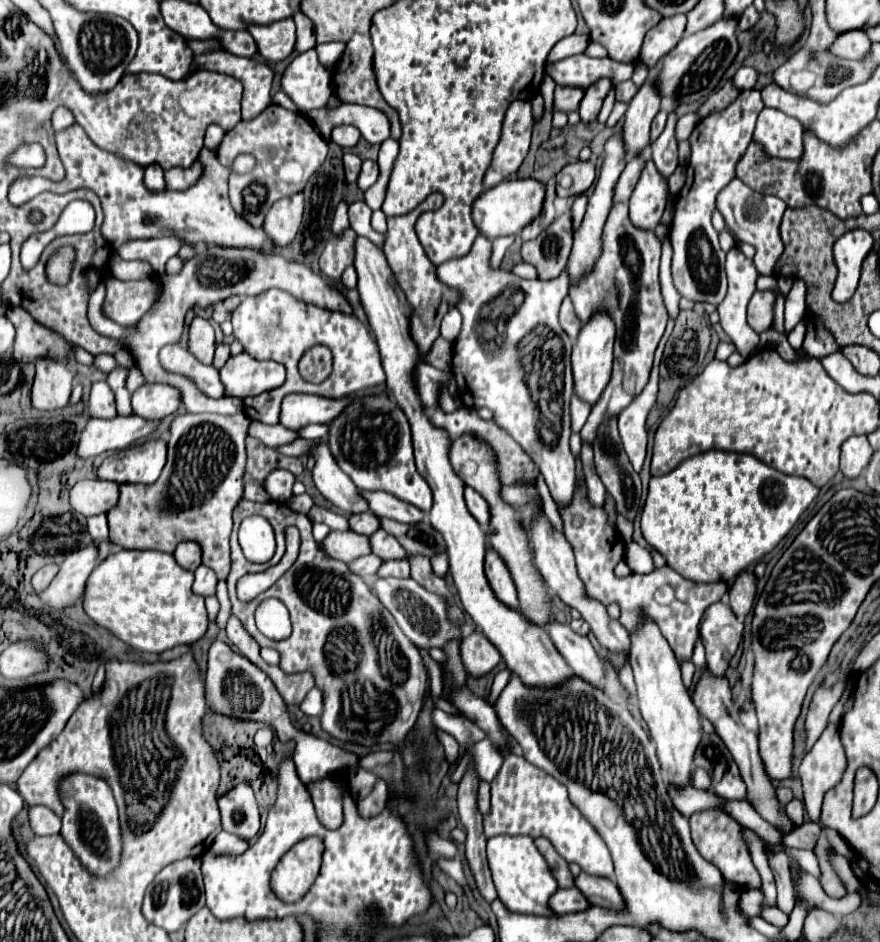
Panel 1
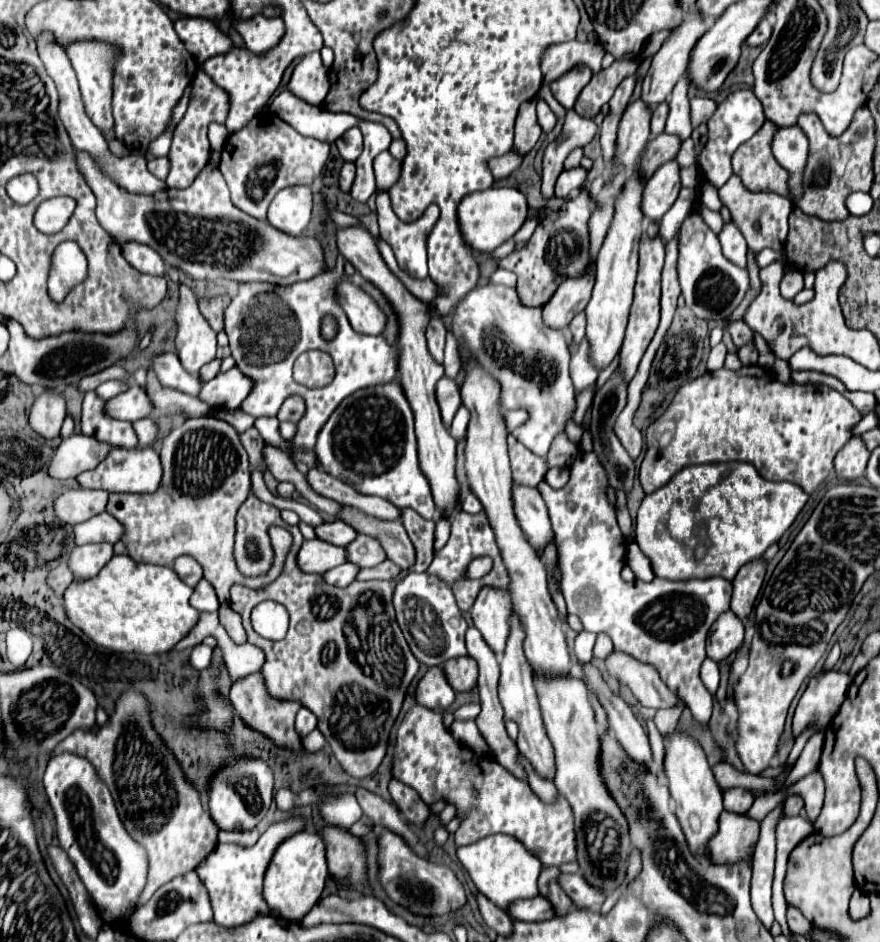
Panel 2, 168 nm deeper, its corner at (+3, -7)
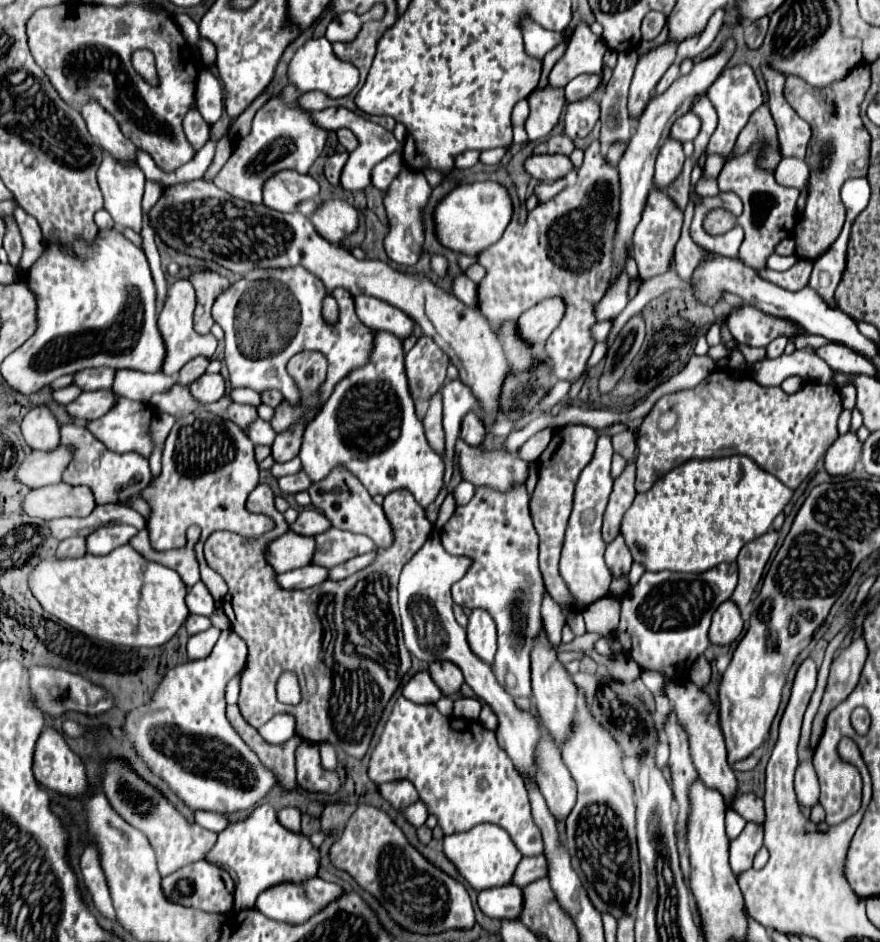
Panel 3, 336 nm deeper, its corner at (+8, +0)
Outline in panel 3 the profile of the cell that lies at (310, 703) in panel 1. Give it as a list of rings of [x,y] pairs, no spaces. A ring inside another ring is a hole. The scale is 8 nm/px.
[[[277,714],[273,716],[267,724],[263,724],[259,728],[259,734],[271,742],[271,744],[281,744],[285,740],[289,740],[295,734],[295,722],[291,714]]]

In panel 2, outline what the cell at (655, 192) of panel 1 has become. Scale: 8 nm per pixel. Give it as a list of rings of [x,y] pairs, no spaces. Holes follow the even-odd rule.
[[[668,161],[660,165],[650,177],[644,189],[642,211],[650,221],[660,221],[662,215],[674,205],[680,191],[680,165],[678,161]]]

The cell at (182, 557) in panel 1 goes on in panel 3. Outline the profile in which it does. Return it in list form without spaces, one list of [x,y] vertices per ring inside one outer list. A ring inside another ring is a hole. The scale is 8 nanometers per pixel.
[[[191,526],[187,530],[187,544],[183,548],[177,550],[167,550],[165,552],[153,552],[149,548],[149,540],[147,538],[133,538],[129,544],[141,552],[147,560],[153,560],[157,564],[163,564],[171,570],[175,570],[181,580],[187,584],[187,588],[191,588],[195,582],[199,582],[199,562],[194,552],[194,545],[200,537],[201,529],[198,526]]]

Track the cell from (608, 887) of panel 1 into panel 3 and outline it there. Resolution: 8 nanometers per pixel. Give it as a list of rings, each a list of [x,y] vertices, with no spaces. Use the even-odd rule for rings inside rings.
[[[531,856],[531,858],[523,858],[515,870],[513,876],[513,884],[517,884],[519,888],[527,886],[529,882],[535,882],[537,878],[547,878],[549,872],[549,862],[545,856]]]

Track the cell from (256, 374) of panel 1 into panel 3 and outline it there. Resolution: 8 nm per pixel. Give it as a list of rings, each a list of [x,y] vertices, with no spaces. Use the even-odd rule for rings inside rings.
[[[203,374],[189,384],[189,390],[199,402],[211,404],[225,394],[225,378],[221,374]]]

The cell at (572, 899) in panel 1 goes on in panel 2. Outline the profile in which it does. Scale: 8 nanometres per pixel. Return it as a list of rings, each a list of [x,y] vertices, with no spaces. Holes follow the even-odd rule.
[[[538,895],[532,899],[514,901],[508,907],[508,915],[516,921],[546,921],[554,917],[554,911],[552,911],[552,905]]]

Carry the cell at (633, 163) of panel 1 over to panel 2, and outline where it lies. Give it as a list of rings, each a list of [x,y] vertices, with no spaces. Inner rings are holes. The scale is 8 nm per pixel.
[[[662,133],[658,137],[652,137],[644,149],[644,155],[642,155],[644,177],[650,179],[654,169],[658,169],[662,163],[674,159],[680,151],[680,145],[682,145],[682,139],[678,135]]]

